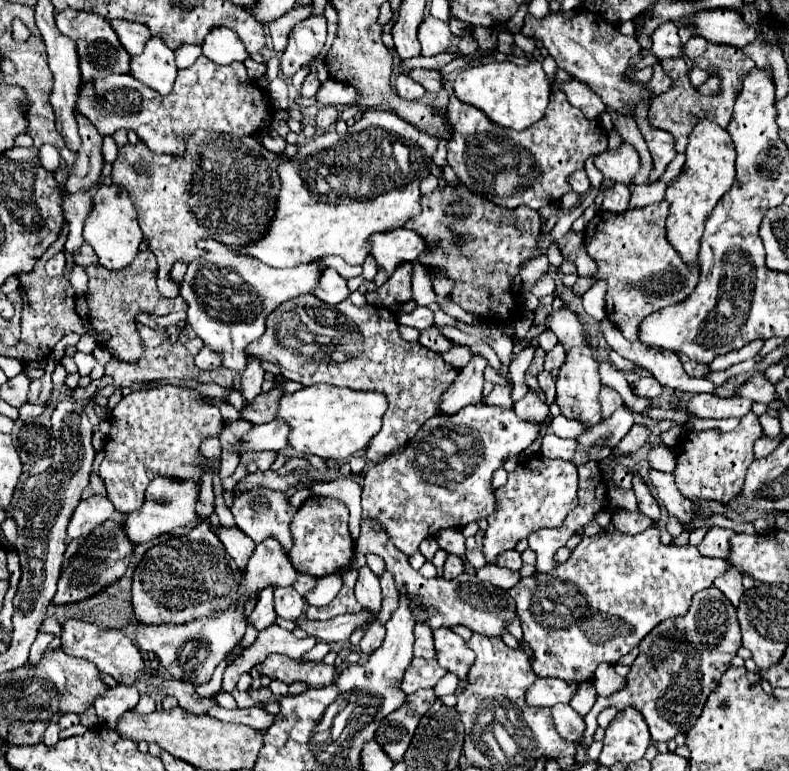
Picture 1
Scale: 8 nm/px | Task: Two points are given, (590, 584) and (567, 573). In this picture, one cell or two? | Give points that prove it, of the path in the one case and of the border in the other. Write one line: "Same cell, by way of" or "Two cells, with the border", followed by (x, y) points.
Same cell, by way of (580, 582)

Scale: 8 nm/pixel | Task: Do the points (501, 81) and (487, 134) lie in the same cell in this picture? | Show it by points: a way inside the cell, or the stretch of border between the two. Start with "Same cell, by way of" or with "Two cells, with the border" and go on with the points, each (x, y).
Two cells, with the border (467, 104), (475, 106), (480, 112), (483, 112), (484, 116), (487, 116), (487, 119), (492, 121), (492, 124), (498, 125), (500, 128), (517, 131)

